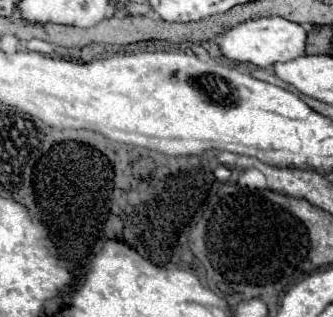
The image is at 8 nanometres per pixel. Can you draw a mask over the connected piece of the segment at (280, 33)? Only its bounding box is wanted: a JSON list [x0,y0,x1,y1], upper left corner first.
[217,17,305,67]

